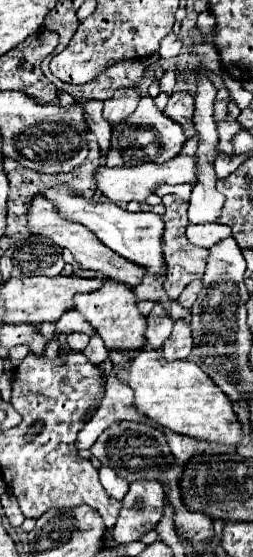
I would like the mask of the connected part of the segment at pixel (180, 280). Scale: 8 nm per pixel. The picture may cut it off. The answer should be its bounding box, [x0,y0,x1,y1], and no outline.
[162,195,208,301]

